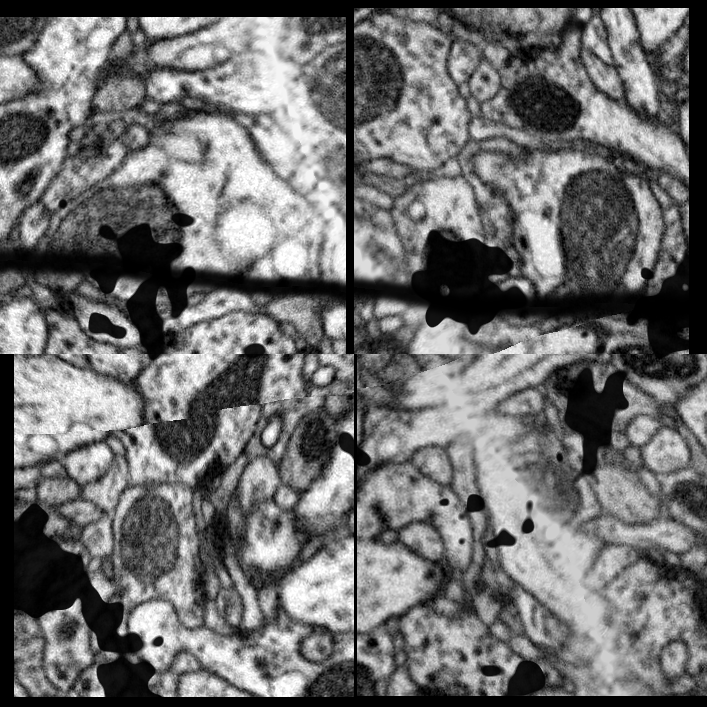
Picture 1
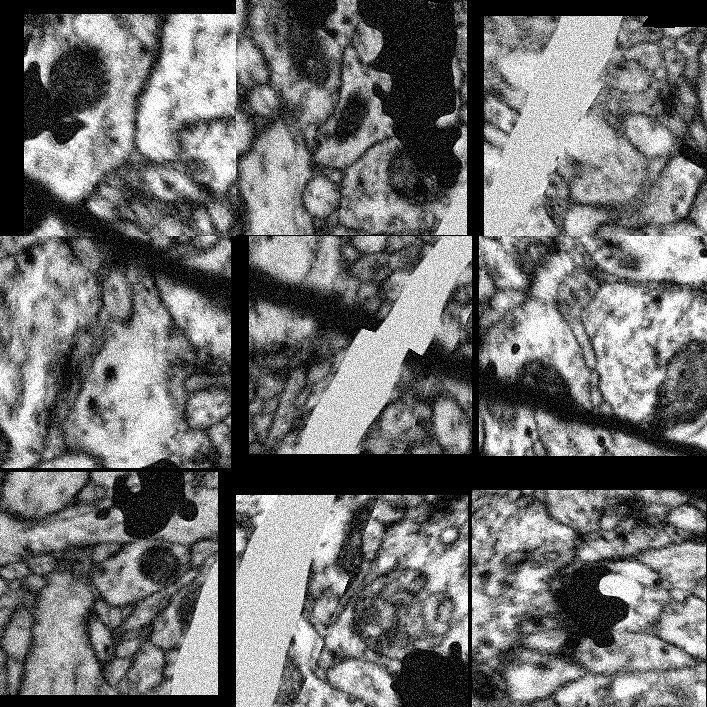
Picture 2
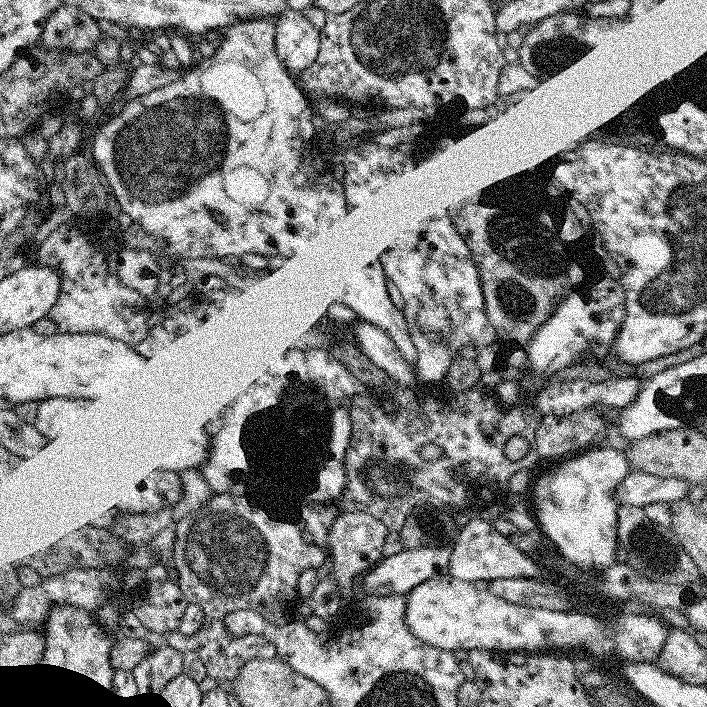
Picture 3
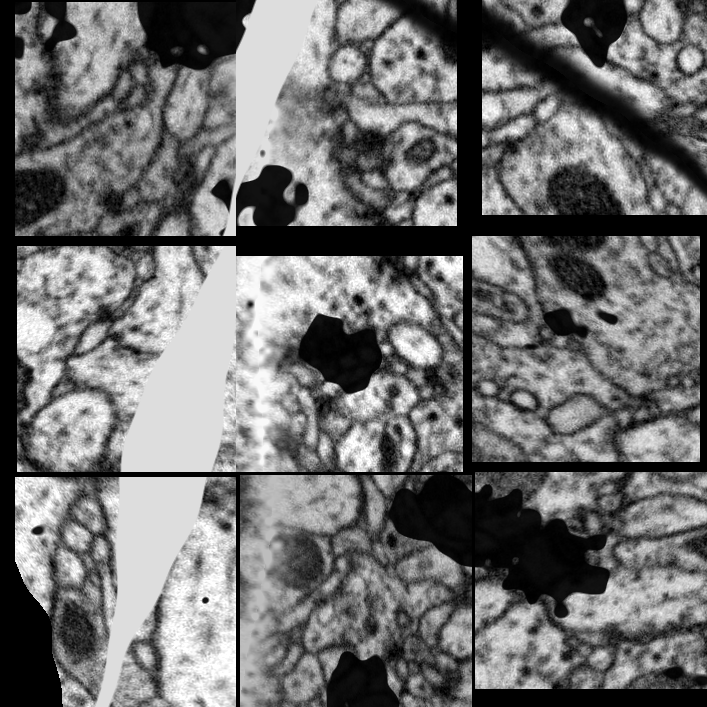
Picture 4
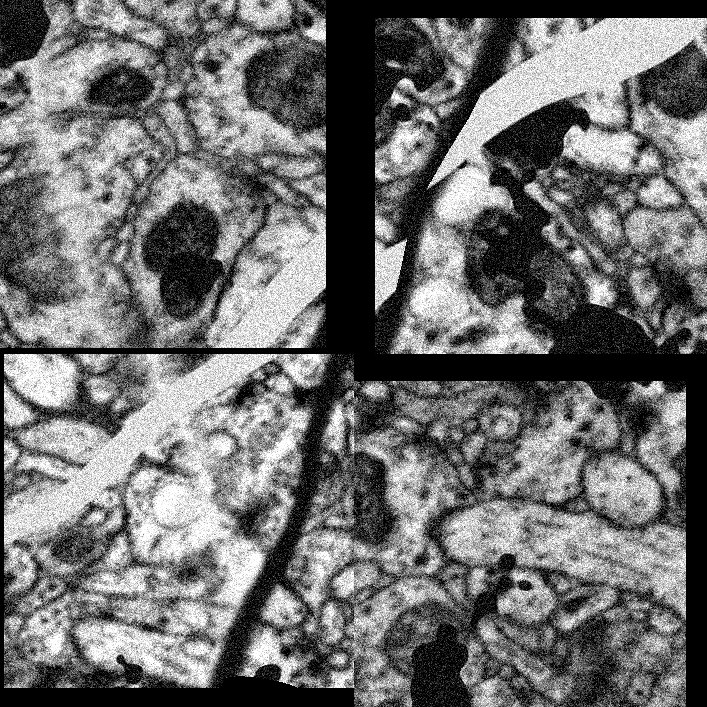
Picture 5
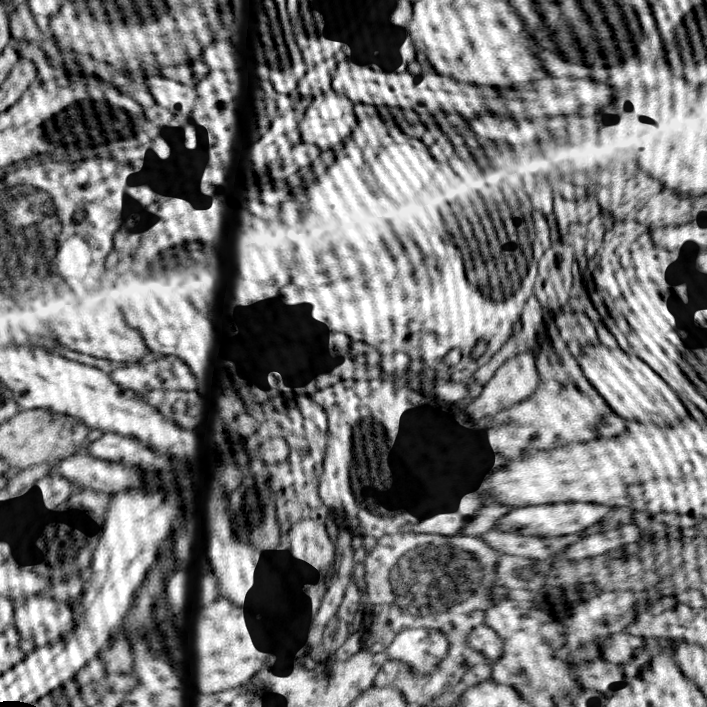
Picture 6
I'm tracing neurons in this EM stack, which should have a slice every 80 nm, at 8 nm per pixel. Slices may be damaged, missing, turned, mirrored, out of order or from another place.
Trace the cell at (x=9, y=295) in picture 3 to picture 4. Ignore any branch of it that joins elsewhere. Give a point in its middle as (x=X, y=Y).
(x=69, y=431)

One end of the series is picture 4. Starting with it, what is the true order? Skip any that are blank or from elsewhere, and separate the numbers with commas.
4, 2, 5, 3, 6, 1

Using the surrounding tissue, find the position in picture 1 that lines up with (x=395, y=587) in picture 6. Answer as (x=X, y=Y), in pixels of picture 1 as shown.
(x=180, y=550)

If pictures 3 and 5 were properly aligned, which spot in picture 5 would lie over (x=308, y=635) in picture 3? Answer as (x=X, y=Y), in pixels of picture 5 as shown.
(x=345, y=666)

